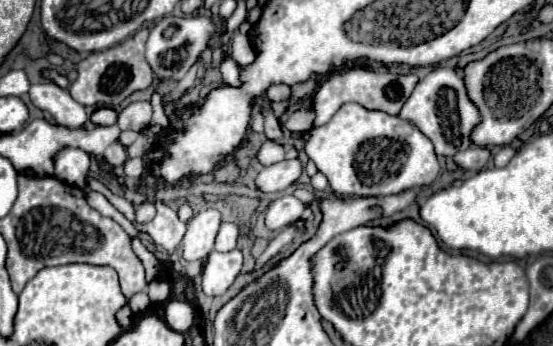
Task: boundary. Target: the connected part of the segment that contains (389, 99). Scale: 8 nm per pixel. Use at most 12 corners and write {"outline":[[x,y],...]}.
{"outline":[[362,67],[330,73],[316,93],[314,125],[344,103],[398,115],[416,75]]}

